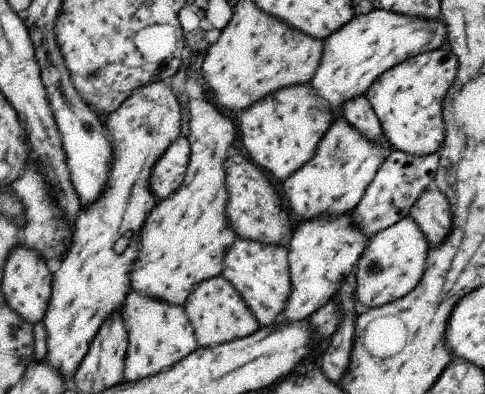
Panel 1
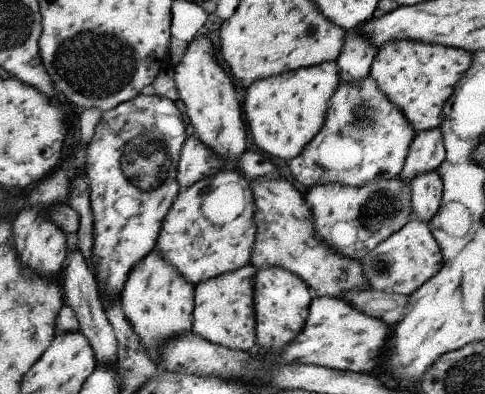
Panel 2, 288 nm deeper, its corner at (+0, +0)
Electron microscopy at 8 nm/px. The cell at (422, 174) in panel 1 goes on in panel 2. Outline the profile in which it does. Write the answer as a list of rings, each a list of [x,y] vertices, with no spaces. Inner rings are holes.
[[[441,126],[419,132],[409,148],[407,160],[397,178],[409,184],[421,172],[435,172],[443,160],[445,160],[445,144]]]

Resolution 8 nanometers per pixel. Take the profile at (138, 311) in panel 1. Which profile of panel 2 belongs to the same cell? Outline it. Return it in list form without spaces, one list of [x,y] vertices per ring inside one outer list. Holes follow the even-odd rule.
[[[153,248],[153,252],[133,266],[129,278],[125,280],[125,288],[121,290],[121,308],[127,322],[133,324],[135,334],[143,342],[145,352],[159,366],[159,346],[193,328],[195,284],[185,280],[185,276]]]

